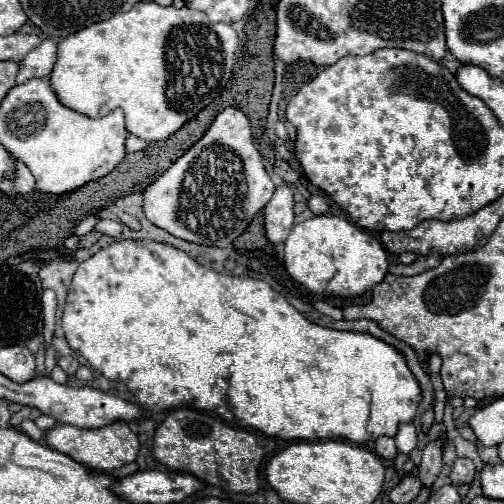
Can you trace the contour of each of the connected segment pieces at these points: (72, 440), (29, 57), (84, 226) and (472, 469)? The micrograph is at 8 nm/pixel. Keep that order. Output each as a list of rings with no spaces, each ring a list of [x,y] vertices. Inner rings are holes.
[[[114,422],[108,424],[104,428],[98,430],[82,430],[70,424],[58,424],[52,430],[46,432],[46,444],[66,456],[70,456],[72,460],[86,464],[94,470],[114,470],[114,468],[122,468],[124,464],[130,464],[136,460],[136,454],[140,450],[138,444],[138,436],[128,428],[126,422]]]
[[[46,38],[40,46],[36,46],[32,52],[26,54],[26,58],[20,62],[20,72],[16,82],[22,84],[30,78],[50,78],[50,72],[56,64],[56,40]]]
[[[88,216],[75,227],[74,234],[78,237],[83,237],[91,232],[97,223],[98,218],[96,216]]]
[[[456,458],[456,462],[452,464],[452,472],[450,472],[452,484],[470,484],[474,476],[476,476],[476,466],[472,464],[472,460]]]

